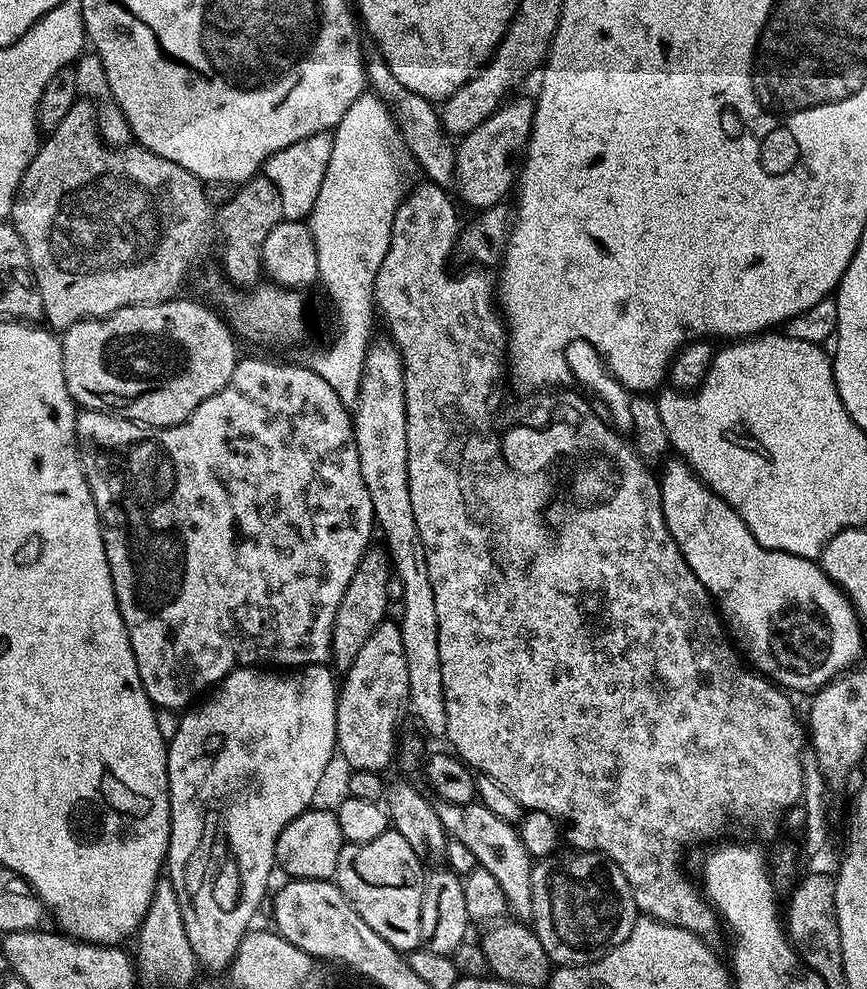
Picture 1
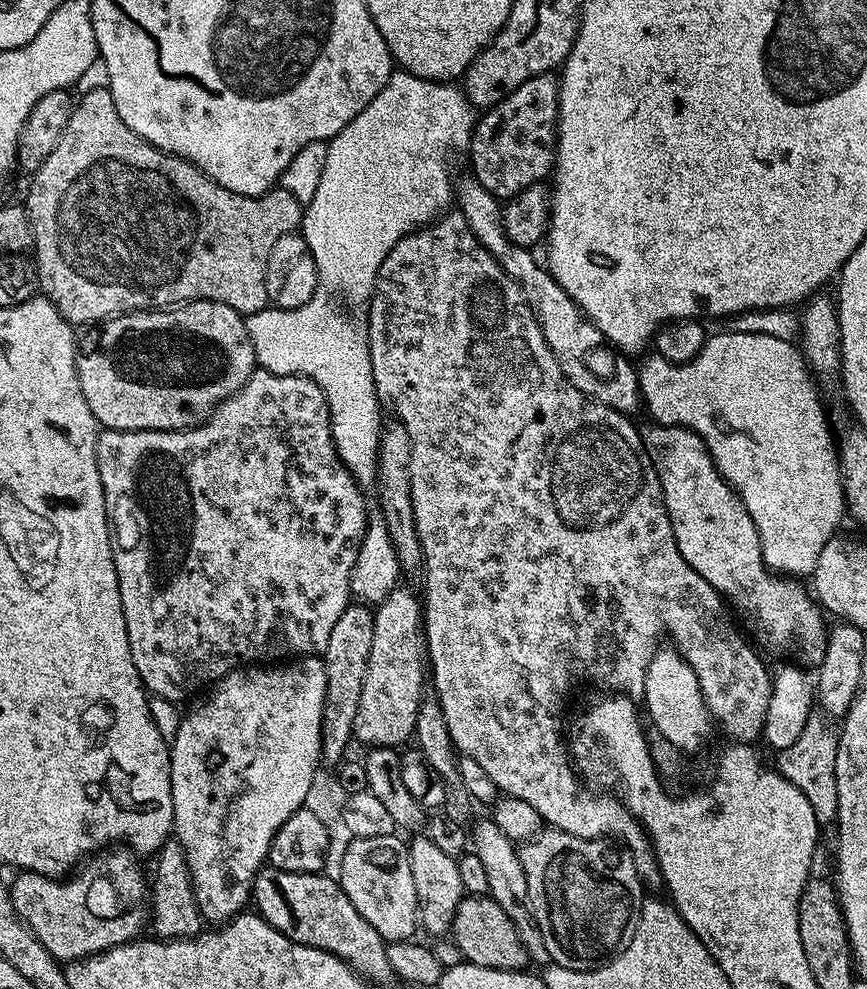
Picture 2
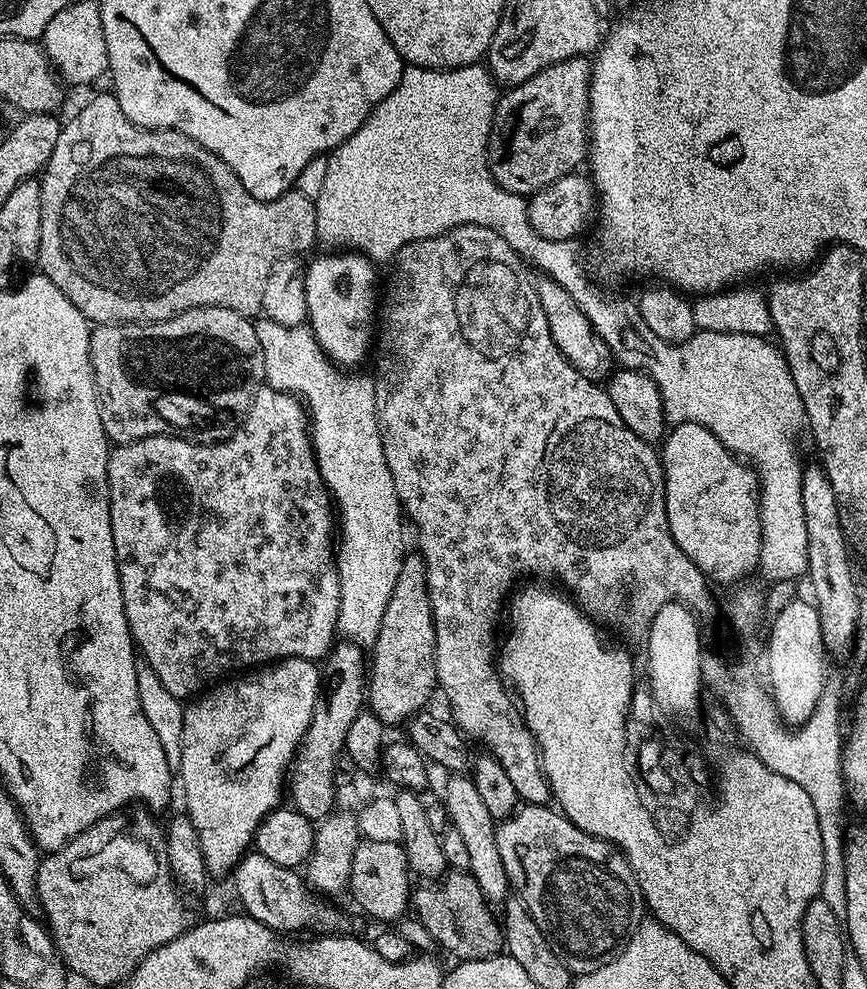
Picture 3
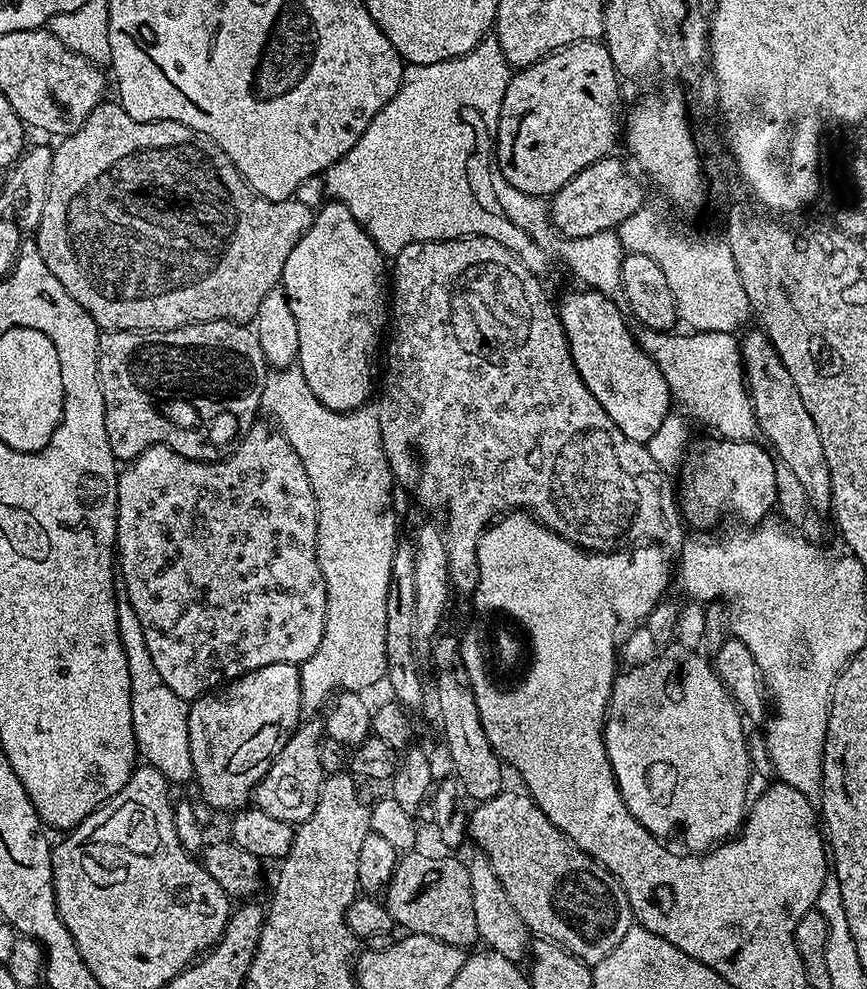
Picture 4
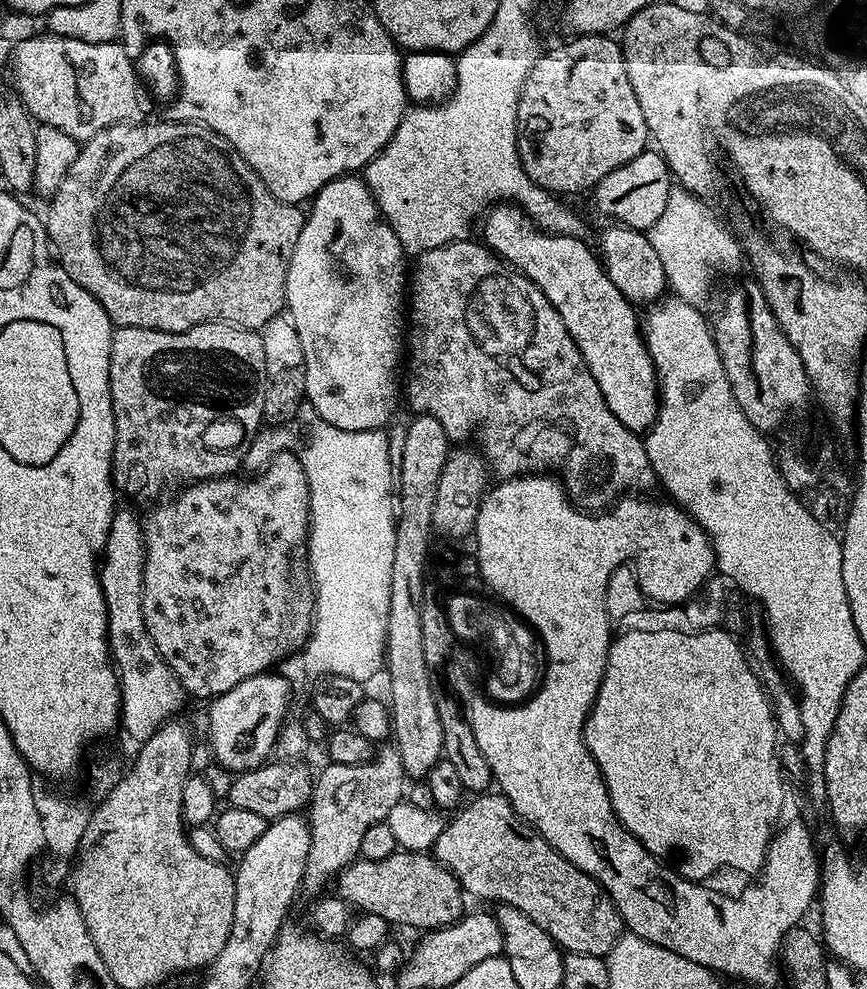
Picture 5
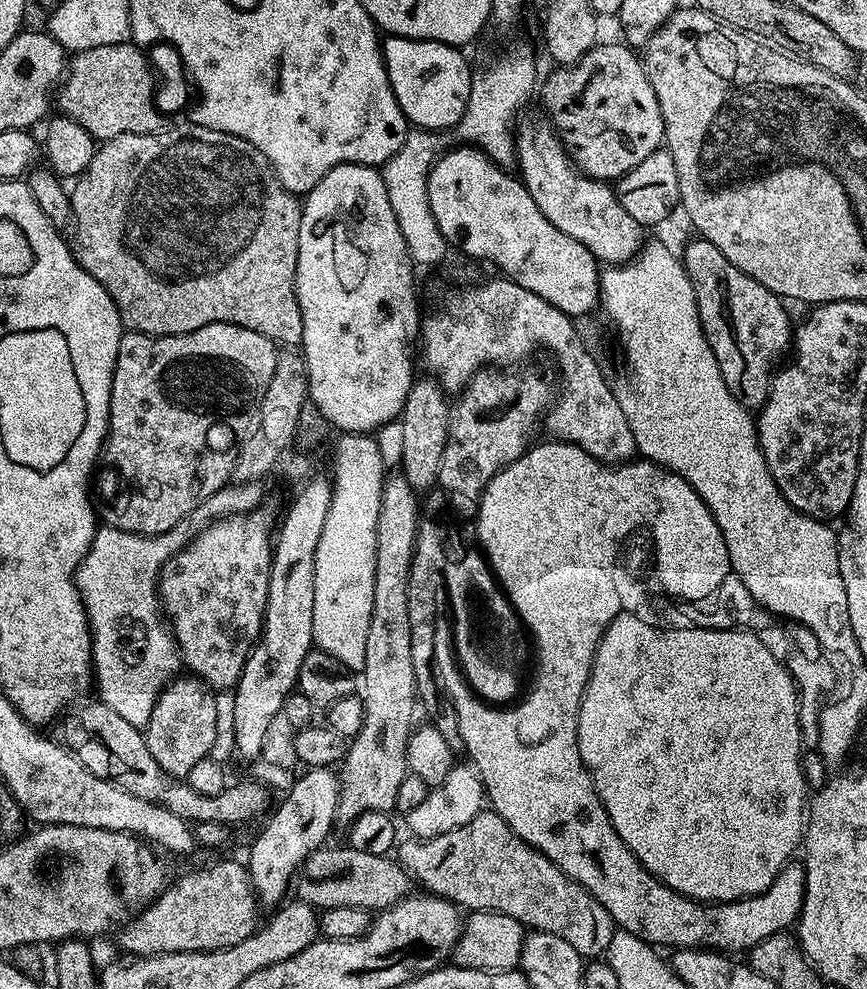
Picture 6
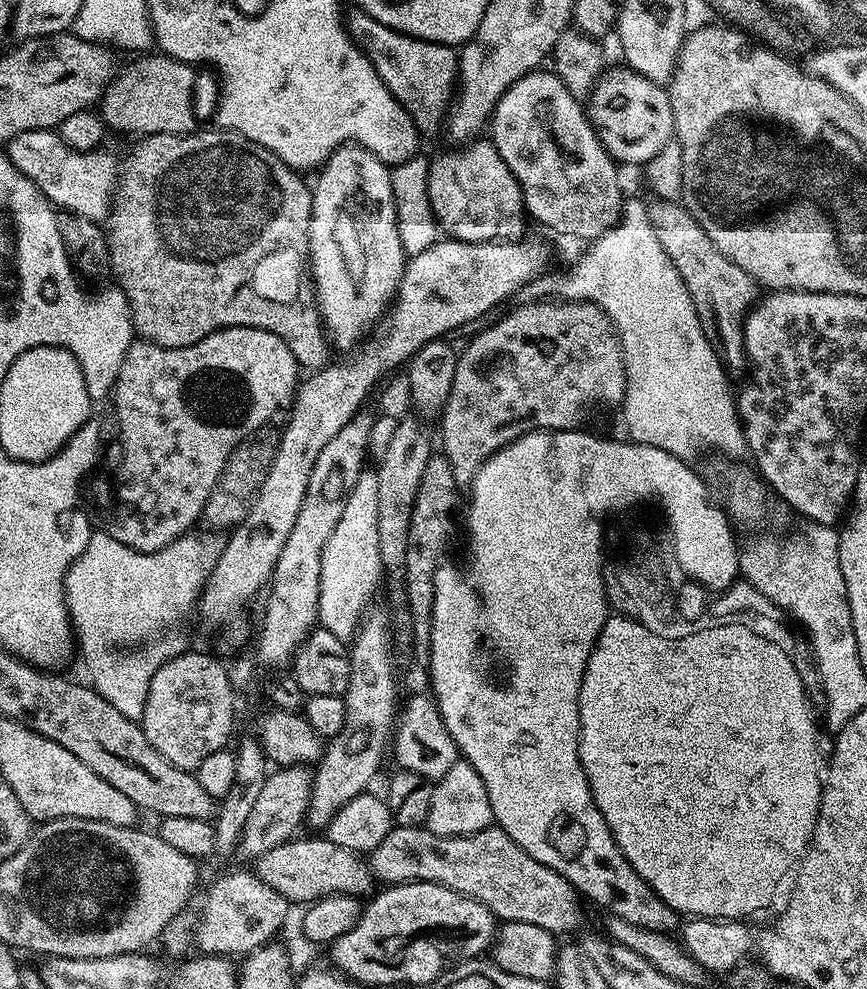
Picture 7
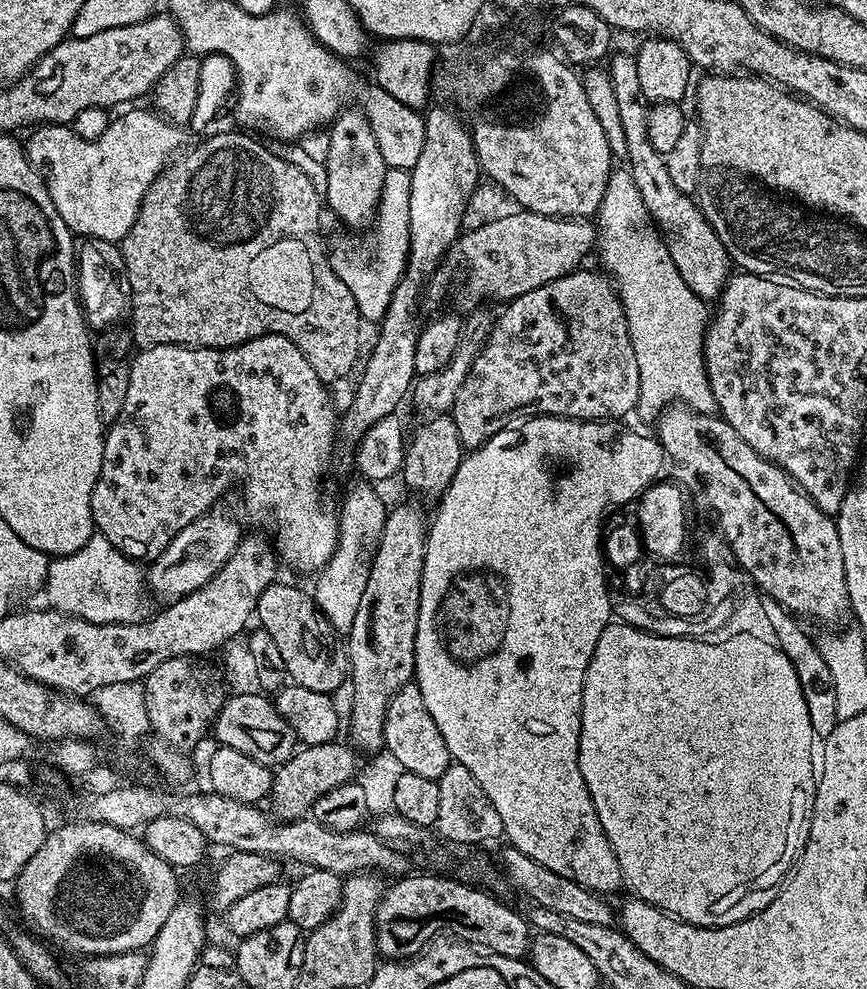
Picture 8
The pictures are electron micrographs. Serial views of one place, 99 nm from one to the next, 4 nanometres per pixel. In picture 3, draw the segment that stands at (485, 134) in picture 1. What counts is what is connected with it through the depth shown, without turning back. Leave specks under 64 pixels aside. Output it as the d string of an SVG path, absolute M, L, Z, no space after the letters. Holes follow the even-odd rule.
M572 56L543 68L526 82L509 87L496 101L492 133L488 139L488 164L499 187L522 197L550 186L563 176L573 175L579 164L585 163L590 147L588 126L588 84L592 80L592 65L588 56Z

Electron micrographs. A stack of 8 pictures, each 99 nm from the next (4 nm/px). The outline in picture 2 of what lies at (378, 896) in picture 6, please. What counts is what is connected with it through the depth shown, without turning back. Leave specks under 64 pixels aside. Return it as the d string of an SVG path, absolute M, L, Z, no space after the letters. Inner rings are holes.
M487 894L465 895L454 914L450 939L458 946L461 957L469 964L507 972L519 972L529 967L530 957L516 932L514 922L506 918L506 910L502 910L502 906L498 906L498 902L494 902Z

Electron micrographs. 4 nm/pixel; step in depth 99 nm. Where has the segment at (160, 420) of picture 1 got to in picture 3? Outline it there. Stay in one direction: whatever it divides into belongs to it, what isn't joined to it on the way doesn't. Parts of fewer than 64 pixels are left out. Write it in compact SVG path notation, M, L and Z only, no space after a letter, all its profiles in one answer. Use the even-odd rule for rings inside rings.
M218 306L191 308L174 318L153 324L101 324L93 327L90 362L100 397L102 426L113 445L169 435L173 431L172 418L162 409L161 403L175 392L178 399L193 400L202 408L213 408L228 420L228 424L214 424L210 428L198 424L187 432L187 439L197 442L226 440L240 427L256 391L265 383L262 346L258 343L255 323L234 310Z

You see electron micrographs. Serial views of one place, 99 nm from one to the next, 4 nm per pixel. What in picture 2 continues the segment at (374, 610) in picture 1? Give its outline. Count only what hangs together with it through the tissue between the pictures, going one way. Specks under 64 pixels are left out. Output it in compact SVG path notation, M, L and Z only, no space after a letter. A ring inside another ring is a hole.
M352 602L346 610L342 610L342 618L334 622L334 630L330 630L330 639L326 642L326 650L322 654L326 666L326 698L322 710L322 730L320 731L320 758L325 765L336 766L345 759L344 751L348 743L353 743L354 714L358 714L358 698L362 698L362 682L366 678L366 666L370 662L370 645L374 642L374 612L363 602Z

